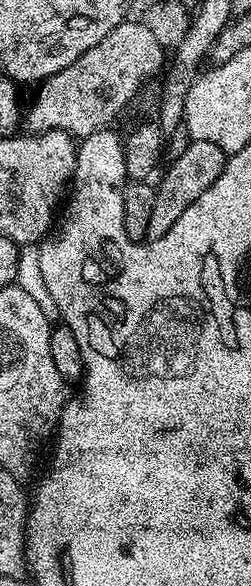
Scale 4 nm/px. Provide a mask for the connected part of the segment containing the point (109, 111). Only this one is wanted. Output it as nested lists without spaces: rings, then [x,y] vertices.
[[[124,20],[118,27],[114,27],[106,35],[105,39],[89,51],[83,53],[70,67],[66,67],[60,73],[55,73],[45,81],[39,82],[36,94],[32,97],[32,102],[26,105],[26,125],[28,125],[33,134],[45,133],[51,129],[57,129],[63,133],[72,134],[73,138],[83,139],[88,137],[94,131],[105,128],[112,123],[112,119],[118,116],[130,103],[130,101],[141,92],[144,87],[140,81],[140,37],[146,41],[146,49],[150,49],[150,43],[146,37],[150,29],[142,26],[140,23]]]

